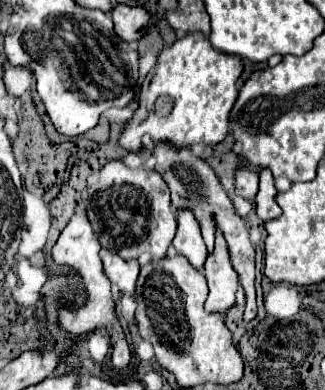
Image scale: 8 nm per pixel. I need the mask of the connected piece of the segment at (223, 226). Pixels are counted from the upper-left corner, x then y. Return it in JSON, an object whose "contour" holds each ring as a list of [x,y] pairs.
{"contour":[[[155,145],[153,149],[155,157],[157,157],[157,165],[155,169],[159,171],[159,175],[165,179],[165,183],[171,189],[171,205],[173,211],[177,215],[177,209],[193,209],[193,215],[197,217],[197,223],[201,225],[201,235],[203,241],[207,243],[209,253],[213,253],[213,245],[215,245],[215,231],[221,229],[225,241],[227,241],[227,249],[229,249],[229,259],[233,261],[233,269],[239,275],[239,283],[245,291],[245,321],[251,321],[253,317],[257,317],[257,305],[255,305],[255,247],[251,243],[251,225],[249,221],[245,221],[241,215],[235,213],[235,205],[229,199],[229,195],[225,193],[223,185],[219,183],[219,177],[215,173],[215,169],[205,163],[203,159],[195,157],[191,153],[191,149],[173,149],[171,145]]]}

